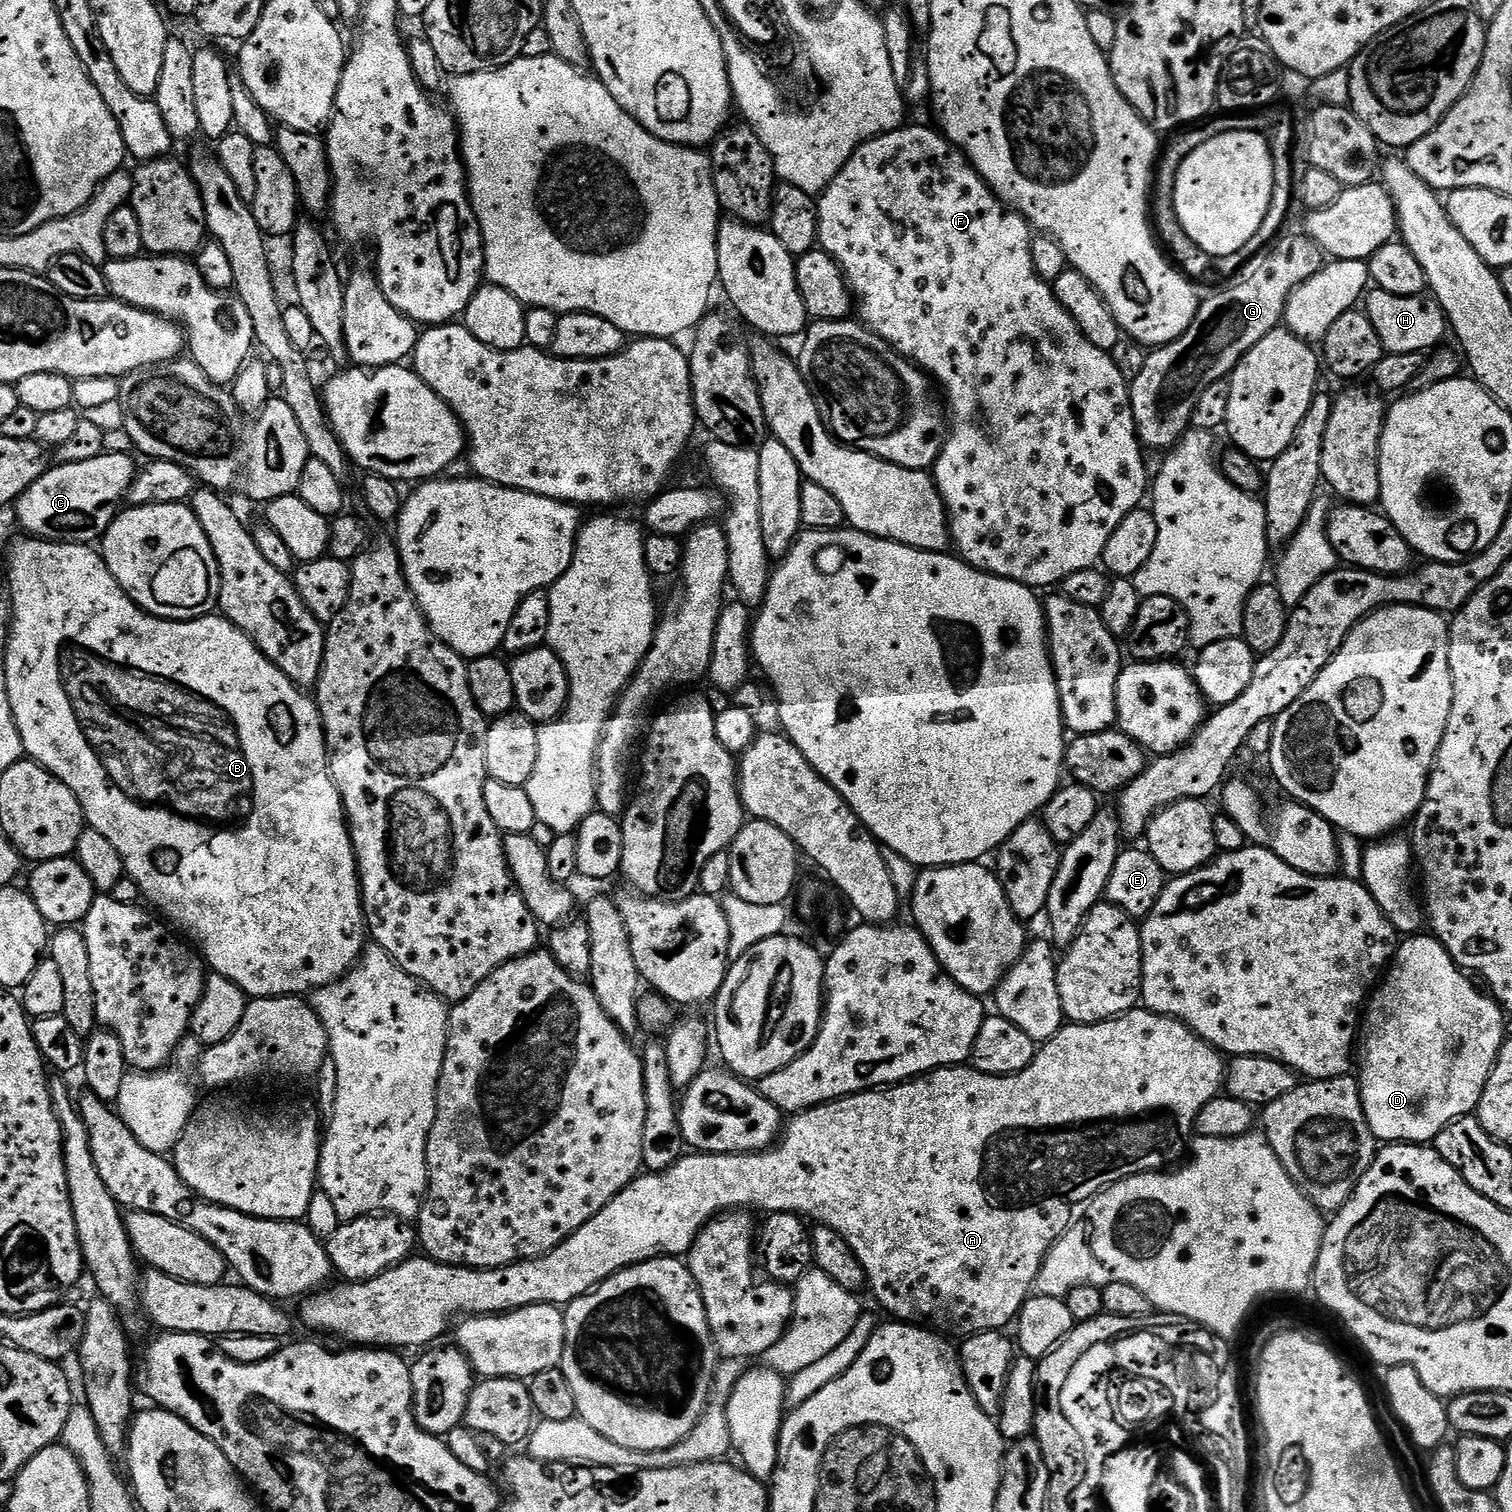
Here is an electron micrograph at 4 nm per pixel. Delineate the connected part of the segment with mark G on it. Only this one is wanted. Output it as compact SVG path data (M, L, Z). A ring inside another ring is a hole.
M1287 234L1281 235L1259 257L1258 263L1251 269L1253 272L1241 284L1236 284L1233 288L1226 289L1225 292L1216 292L1209 300L1201 299L1200 308L1196 311L1192 325L1174 342L1149 351L1152 353L1145 358L1144 365L1141 366L1140 373L1136 376L1136 381L1133 379L1130 384L1132 417L1136 423L1136 435L1140 437L1141 445L1145 449L1171 450L1176 447L1181 436L1188 431L1191 425L1194 406L1198 402L1202 390L1206 390L1206 386L1210 386L1214 382L1225 379L1235 368L1236 363L1252 347L1258 342L1262 342L1262 338L1266 338L1266 334L1281 327L1287 300L1292 292L1298 290L1307 279L1318 274L1325 263L1324 253L1310 237L1297 234L1291 240Z

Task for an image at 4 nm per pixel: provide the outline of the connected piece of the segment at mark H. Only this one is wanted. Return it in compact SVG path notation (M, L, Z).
M1373 287L1363 297L1362 310L1370 318L1370 326L1378 330L1378 338L1382 342L1385 353L1414 354L1415 352L1431 353L1437 346L1445 342L1444 335L1449 335L1448 320L1440 303L1434 298L1421 294L1418 296L1399 296L1386 290Z

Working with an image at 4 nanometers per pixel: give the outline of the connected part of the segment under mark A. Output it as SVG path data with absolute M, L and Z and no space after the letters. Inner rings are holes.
M1133 1010L1130 1012L1125 1012L1123 1016L1117 1016L1114 1020L1104 1020L1100 1024L1073 1024L1071 1022L1065 1023L1064 1027L1060 1029L1058 1034L1054 1034L1054 1038L1043 1041L1042 1047L1037 1051L1036 1057L1030 1062L1030 1066L1026 1066L1022 1071L1017 1072L1014 1076L991 1076L985 1072L978 1072L975 1068L971 1066L953 1066L950 1068L937 1068L934 1072L925 1072L924 1075L916 1077L914 1080L907 1081L902 1084L894 1084L883 1090L865 1090L862 1092L855 1092L853 1096L843 1096L841 1100L831 1100L825 1104L819 1104L816 1108L808 1108L804 1112L797 1112L787 1121L786 1131L783 1133L782 1139L773 1144L770 1148L765 1148L762 1152L731 1152L730 1154L686 1154L681 1158L677 1164L670 1166L667 1170L659 1174L641 1174L636 1177L635 1180L631 1180L630 1183L623 1188L615 1198L606 1205L602 1210L598 1210L598 1214L594 1214L594 1218L590 1218L590 1222L586 1222L586 1226L578 1226L578 1230L574 1230L574 1234L570 1234L570 1238L566 1238L566 1242L562 1242L554 1250L550 1250L546 1254L542 1254L538 1258L530 1258L529 1260L519 1260L513 1264L507 1264L501 1268L465 1268L463 1266L450 1266L449 1264L439 1264L436 1260L430 1260L427 1256L423 1254L413 1255L411 1258L404 1260L401 1264L395 1264L390 1270L386 1270L382 1274L378 1274L378 1278L370 1278L369 1280L363 1280L357 1284L351 1282L336 1282L331 1286L325 1287L323 1290L317 1290L312 1293L310 1296L303 1297L302 1303L299 1305L300 1308L300 1320L308 1328L313 1328L316 1332L329 1332L332 1336L341 1336L344 1340L354 1340L353 1343L362 1345L362 1346L379 1346L384 1350L405 1350L404 1348L420 1348L423 1349L425 1346L431 1345L433 1342L431 1340L436 1340L444 1331L451 1329L453 1327L454 1321L457 1318L467 1318L470 1316L494 1316L501 1312L513 1312L519 1308L525 1308L526 1306L534 1306L535 1304L554 1304L557 1306L567 1306L568 1303L572 1300L577 1300L579 1296L585 1296L588 1292L591 1292L593 1288L596 1288L602 1282L609 1280L614 1274L618 1274L624 1268L629 1268L635 1264L641 1264L647 1260L658 1260L661 1256L670 1256L673 1258L683 1257L687 1252L692 1248L692 1243L698 1238L698 1234L702 1229L707 1226L709 1222L716 1219L717 1216L725 1213L731 1212L733 1210L757 1210L756 1208L764 1208L765 1213L769 1212L794 1212L797 1216L803 1216L809 1221L815 1222L817 1225L824 1225L829 1227L830 1230L837 1231L838 1234L846 1240L850 1246L850 1250L854 1252L858 1258L858 1262L864 1267L864 1274L866 1277L867 1287L870 1289L872 1287L872 1292L876 1295L876 1300L889 1312L889 1317L895 1318L900 1322L907 1322L909 1324L915 1324L917 1326L927 1326L929 1329L935 1330L941 1334L947 1334L952 1338L963 1338L966 1336L973 1336L979 1332L998 1332L1008 1327L1019 1317L1020 1307L1027 1302L1029 1296L1033 1295L1036 1279L1040 1273L1040 1268L1044 1264L1045 1258L1048 1256L1049 1250L1056 1245L1057 1240L1059 1240L1061 1234L1063 1234L1068 1225L1072 1223L1074 1219L1074 1213L1076 1207L1079 1209L1081 1206L1087 1205L1088 1201L1092 1197L1097 1196L1098 1193L1104 1191L1111 1184L1116 1184L1119 1180L1125 1180L1131 1176L1137 1176L1143 1172L1155 1172L1157 1170L1163 1169L1165 1167L1164 1163L1167 1160L1172 1160L1175 1156L1180 1156L1183 1152L1187 1153L1190 1148L1190 1141L1193 1139L1194 1133L1196 1131L1196 1119L1198 1114L1202 1114L1202 1108L1206 1106L1206 1102L1210 1102L1215 1096L1221 1095L1222 1089L1226 1084L1226 1060L1221 1053L1217 1052L1211 1044L1208 1044L1204 1039L1198 1035L1197 1032L1191 1032L1181 1020L1176 1020L1172 1016L1159 1016L1156 1012L1150 1012L1147 1010Z

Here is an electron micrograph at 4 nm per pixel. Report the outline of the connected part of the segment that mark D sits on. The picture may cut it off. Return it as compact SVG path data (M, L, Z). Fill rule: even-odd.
M1412 934L1397 943L1396 955L1390 961L1386 975L1379 981L1375 991L1371 993L1366 1004L1366 1011L1362 1016L1362 1048L1364 1044L1364 1053L1361 1056L1359 1053L1358 1056L1360 1097L1366 1114L1366 1122L1370 1122L1370 1130L1376 1135L1377 1141L1387 1142L1388 1144L1427 1145L1429 1142L1435 1141L1436 1136L1445 1126L1454 1123L1455 1120L1461 1120L1464 1116L1473 1115L1480 1105L1482 1090L1486 1090L1486 1082L1490 1078L1492 1067L1496 1064L1500 1047L1503 1046L1506 1039L1506 1033L1504 1033L1506 1013L1491 995L1485 994L1483 996L1467 978L1469 979L1452 961L1448 951L1433 935Z

